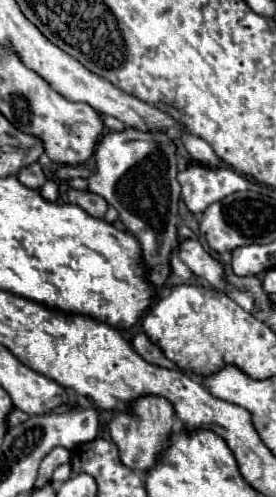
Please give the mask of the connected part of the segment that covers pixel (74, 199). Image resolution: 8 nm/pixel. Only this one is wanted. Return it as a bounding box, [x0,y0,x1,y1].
[68,190,108,218]

